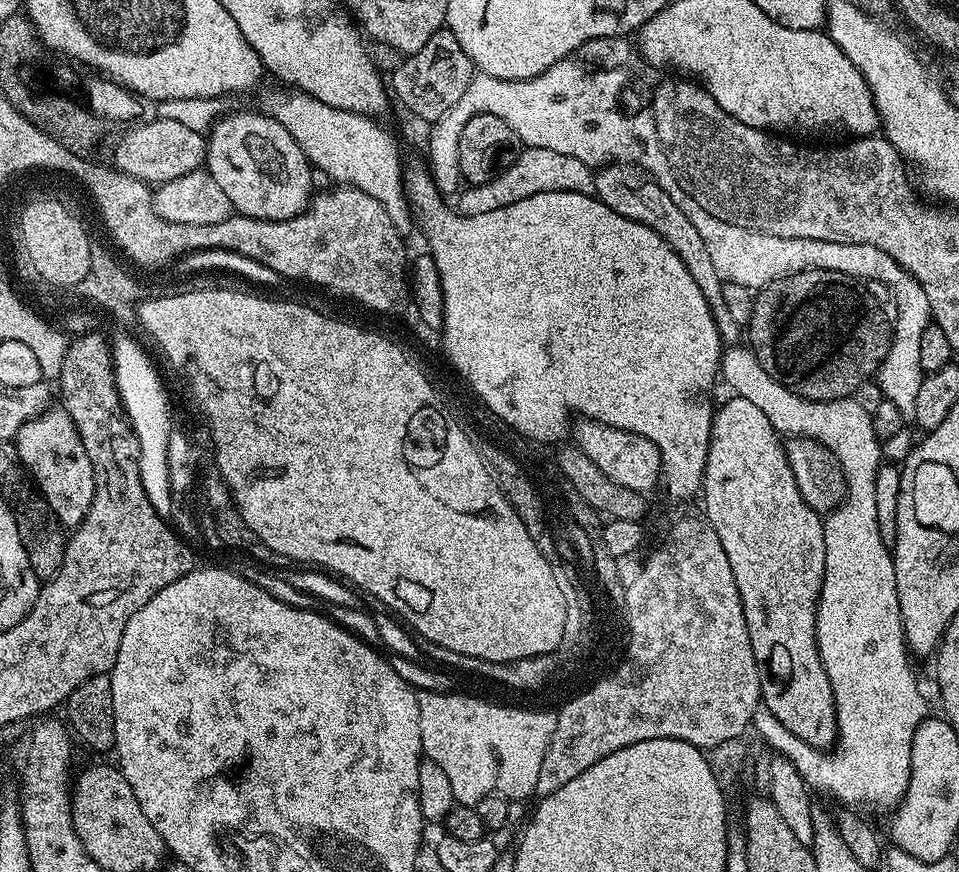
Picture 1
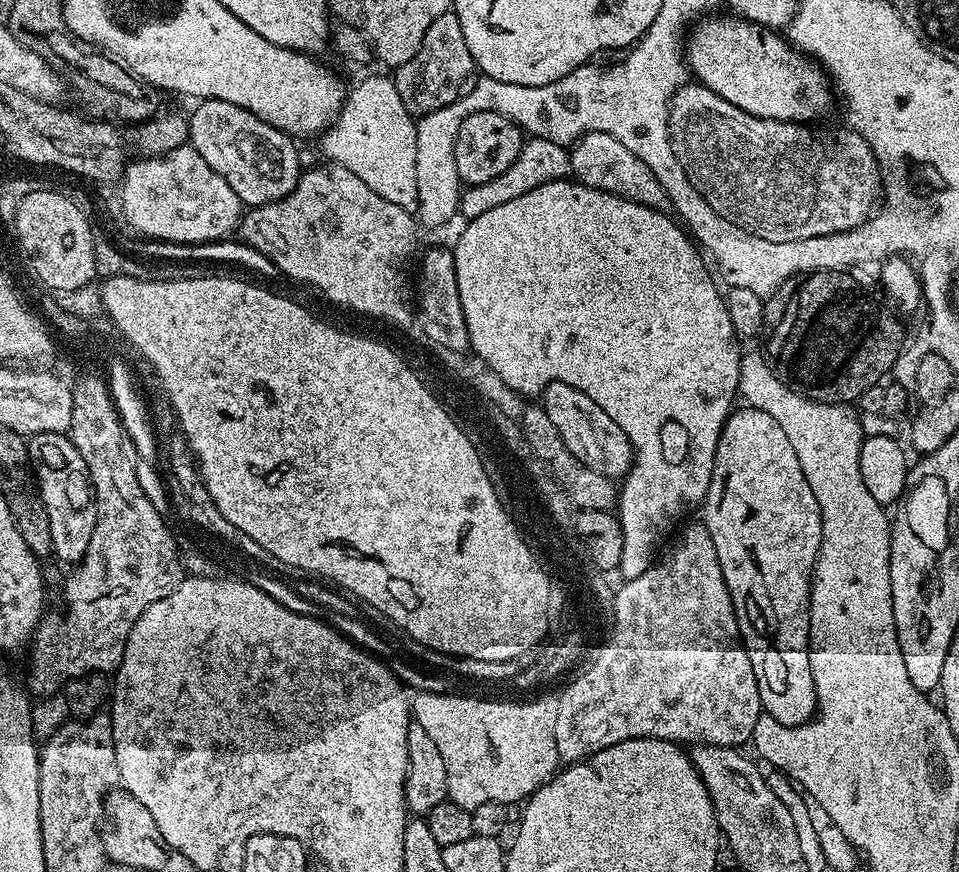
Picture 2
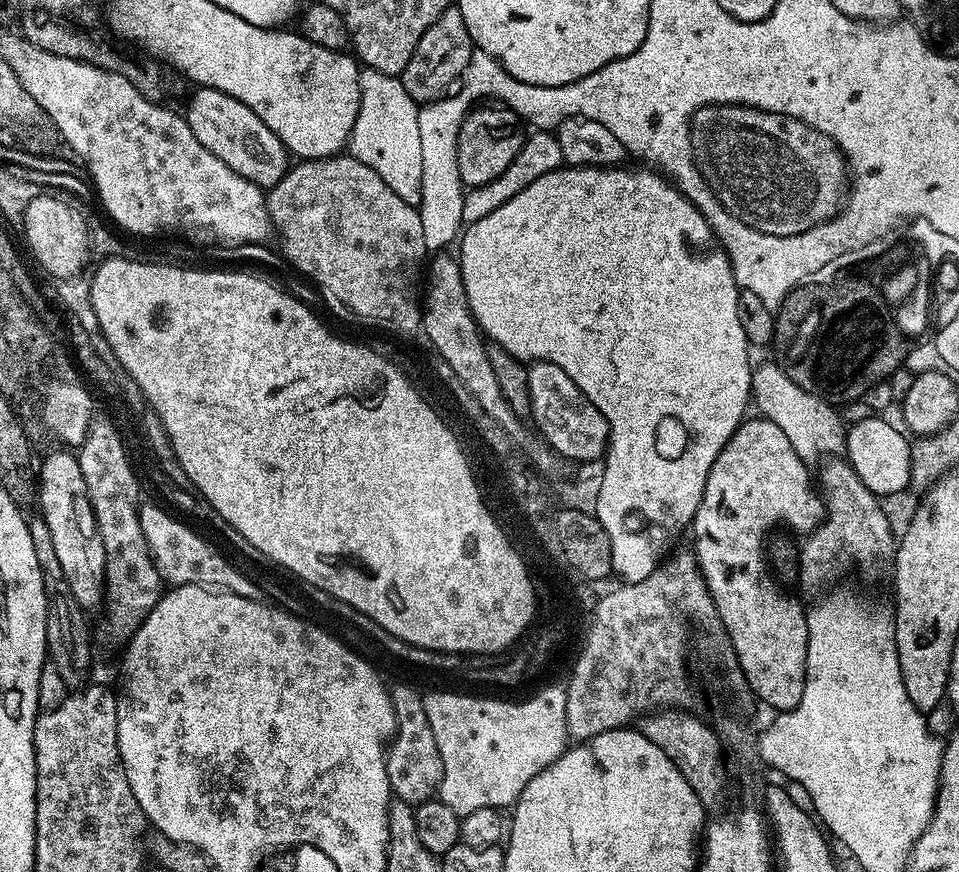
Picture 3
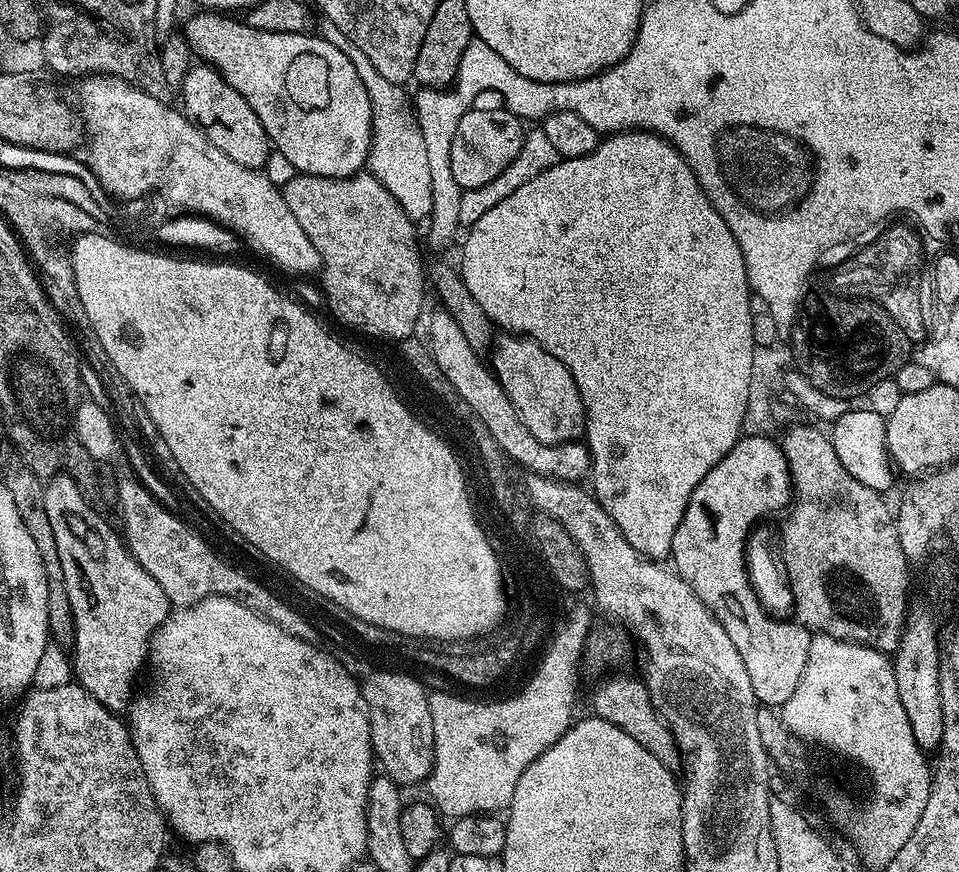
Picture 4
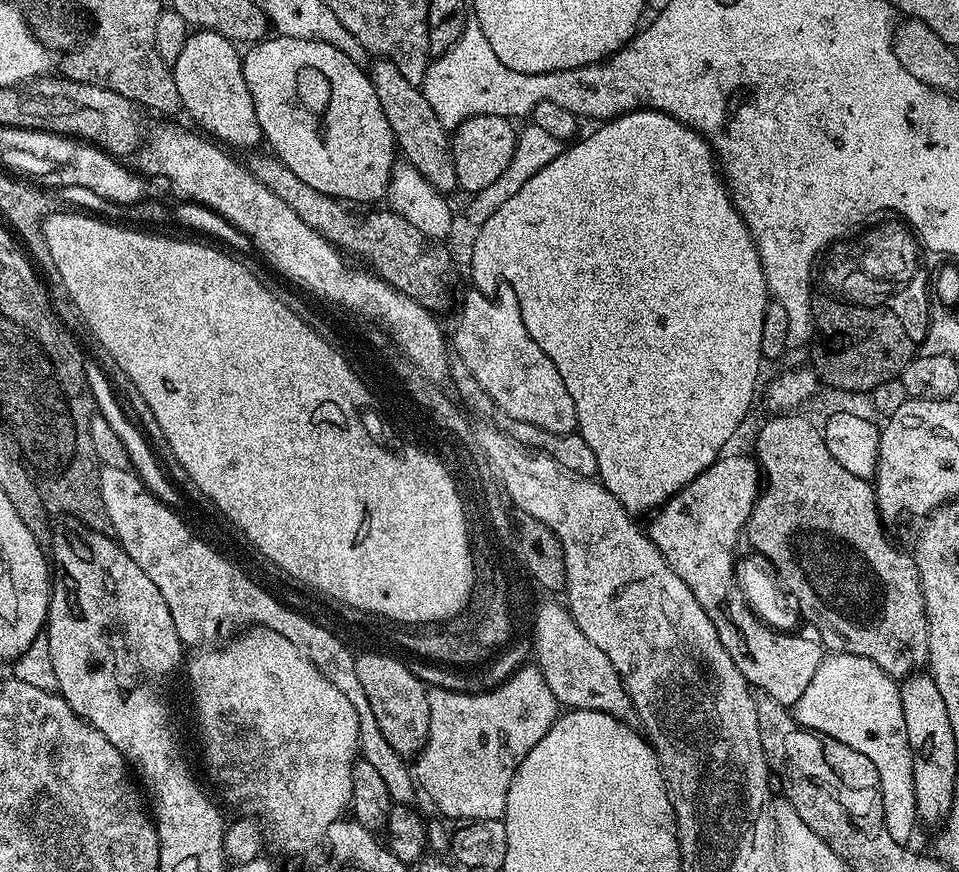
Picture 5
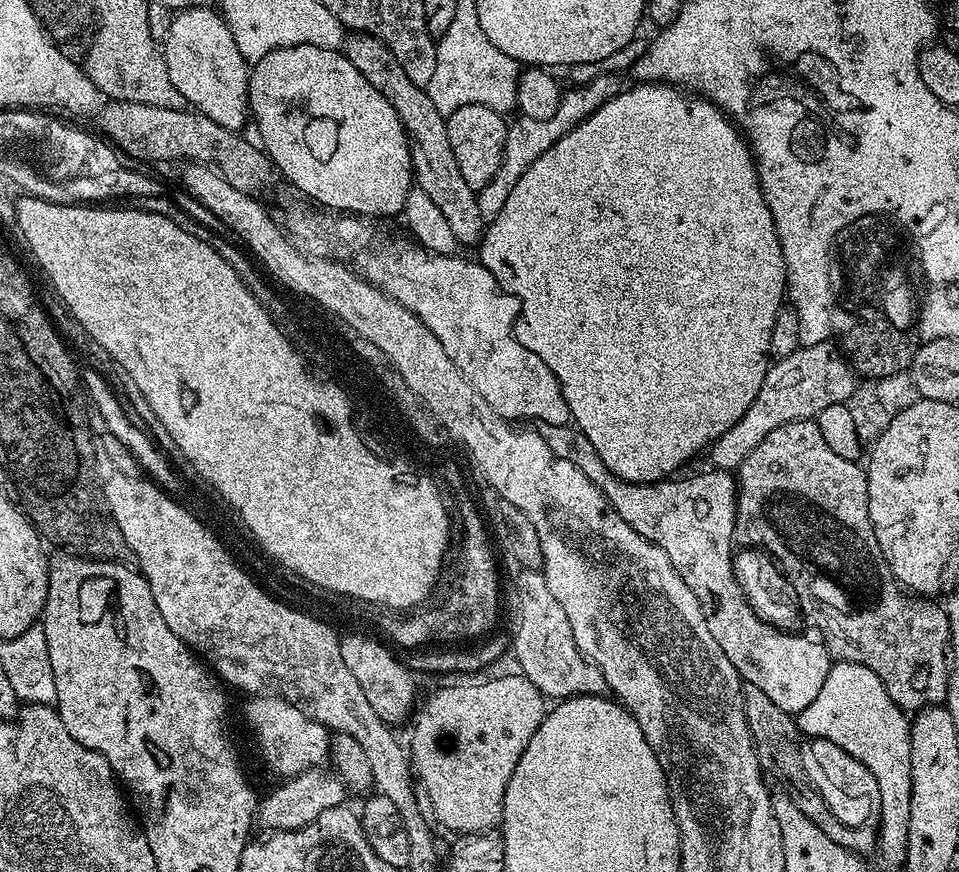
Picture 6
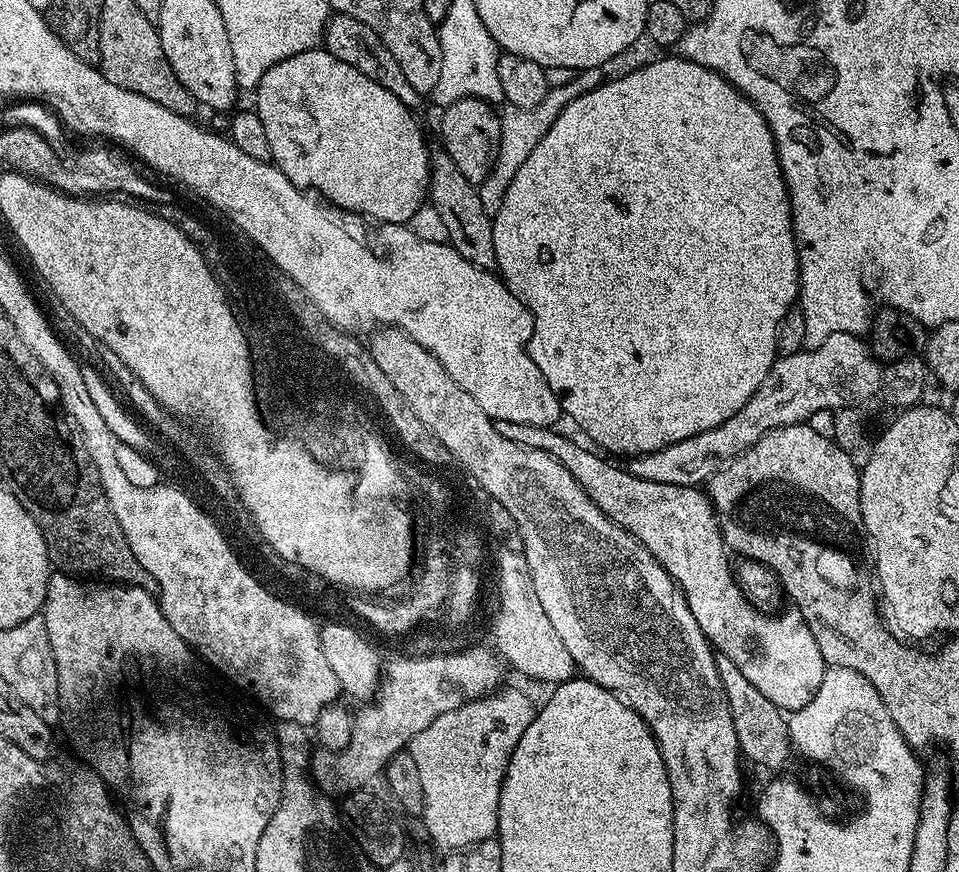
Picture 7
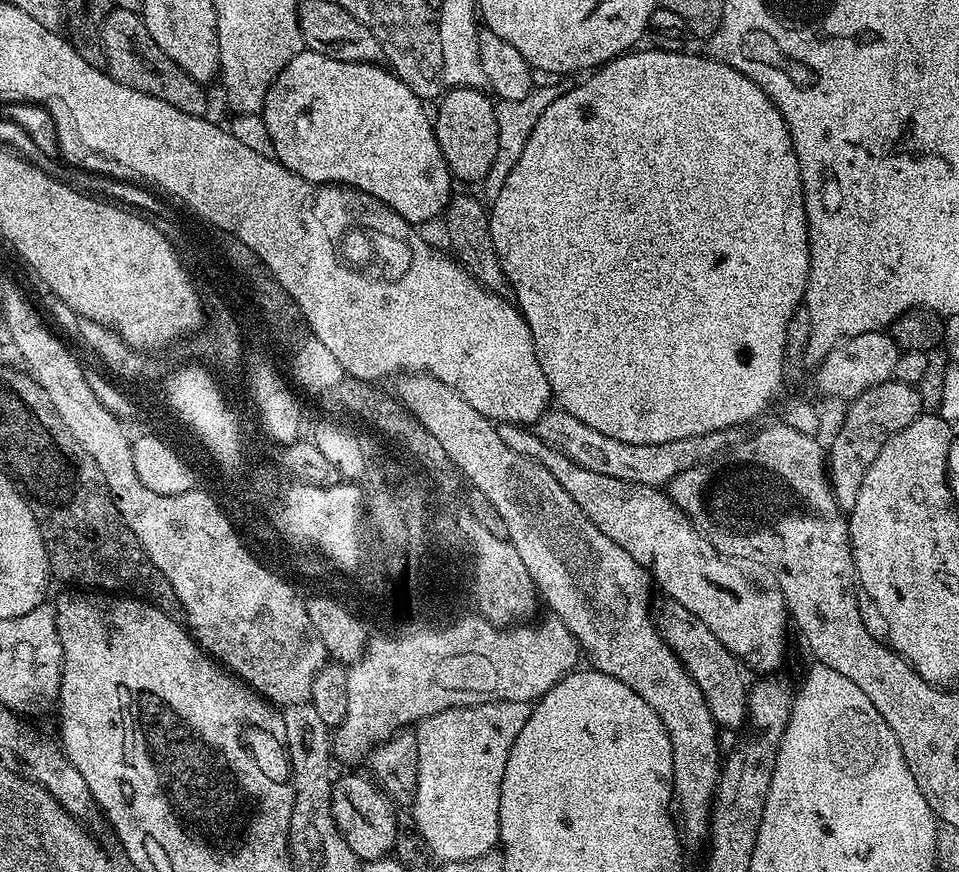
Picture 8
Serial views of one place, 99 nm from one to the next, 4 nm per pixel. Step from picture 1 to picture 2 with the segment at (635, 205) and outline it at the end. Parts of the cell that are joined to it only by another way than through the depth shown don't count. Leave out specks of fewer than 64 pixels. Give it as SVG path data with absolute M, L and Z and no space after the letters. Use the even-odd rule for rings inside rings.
M588 132L580 137L570 148L570 172L579 183L609 192L611 196L621 196L630 202L657 208L659 212L669 211L668 195L662 190L662 182L654 178L654 170L650 170L638 154L622 146L614 134Z

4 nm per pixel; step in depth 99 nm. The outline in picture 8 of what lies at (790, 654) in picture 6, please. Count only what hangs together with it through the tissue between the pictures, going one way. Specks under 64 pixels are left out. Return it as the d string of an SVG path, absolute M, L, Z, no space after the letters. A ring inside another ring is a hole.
M496 424L496 429L498 438L502 438L502 442L510 446L510 450L546 466L546 470L550 470L550 474L554 474L554 478L562 482L562 490L566 490L566 494L570 494L570 498L574 498L574 502L582 506L586 518L590 518L590 522L594 522L594 526L598 526L598 530L602 530L606 538L618 542L618 546L622 546L622 550L626 550L630 558L643 566L652 577L655 587L659 591L661 588L667 599L686 606L686 610L690 610L694 618L706 622L706 626L710 626L710 634L714 634L714 638L718 638L718 642L722 642L722 646L726 646L728 653L736 657L741 665L748 667L749 664L754 671L760 672L756 674L772 674L777 671L776 667L784 660L784 647L788 644L784 635L788 628L790 632L790 617L784 595L775 587L764 589L751 584L747 574L740 569L743 567L717 552L713 544L690 522L688 515L668 497L667 491L634 482L622 482L622 478L606 478L606 474L594 474L594 470L586 470L578 466L578 462L566 458L566 454L546 446L546 442L542 442L542 438L538 438L536 432L525 425Z

